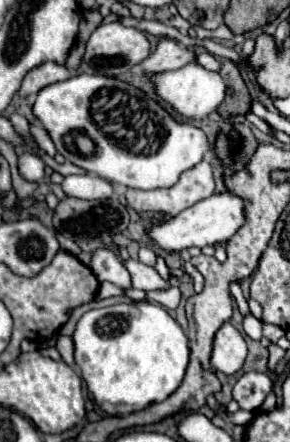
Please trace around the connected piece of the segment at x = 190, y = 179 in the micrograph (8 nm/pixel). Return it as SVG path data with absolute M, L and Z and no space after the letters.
M204 159L196 167L182 173L180 181L166 189L140 191L128 189L126 201L134 211L162 211L168 217L176 217L182 209L210 197L214 193L212 165Z

